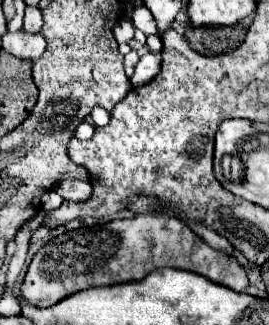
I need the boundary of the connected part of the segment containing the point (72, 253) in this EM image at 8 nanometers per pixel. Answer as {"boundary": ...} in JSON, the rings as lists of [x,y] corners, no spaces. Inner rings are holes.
{"boundary":[[[140,213],[132,219],[116,219],[106,225],[66,231],[48,241],[38,249],[28,267],[22,283],[22,299],[36,307],[52,307],[82,289],[140,281],[158,267],[192,271],[238,293],[248,287],[246,271],[238,265],[238,261],[206,245],[178,217]]]}

